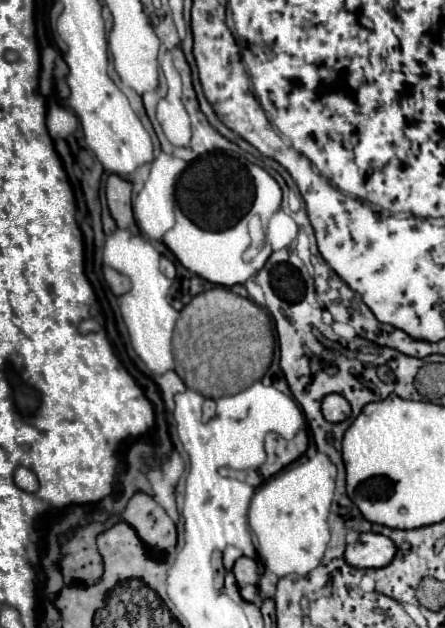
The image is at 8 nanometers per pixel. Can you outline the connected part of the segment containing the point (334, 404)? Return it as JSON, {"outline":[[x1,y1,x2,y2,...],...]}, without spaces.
{"outline":[[330,393,322,401,322,413,324,413,324,419,326,421,340,423,340,421,344,421,350,415,350,403,342,395]]}

